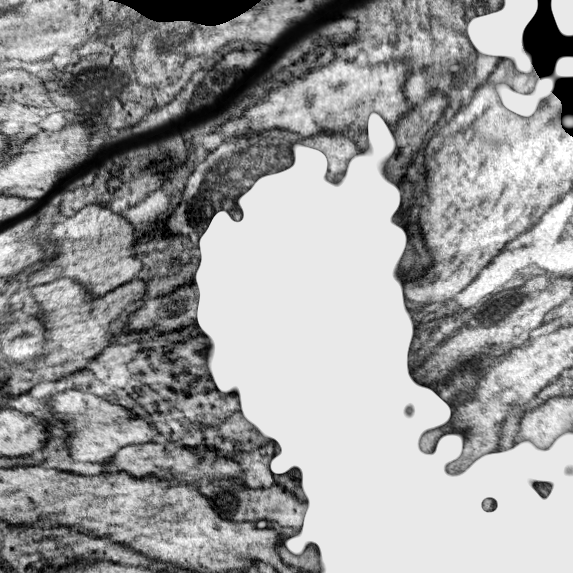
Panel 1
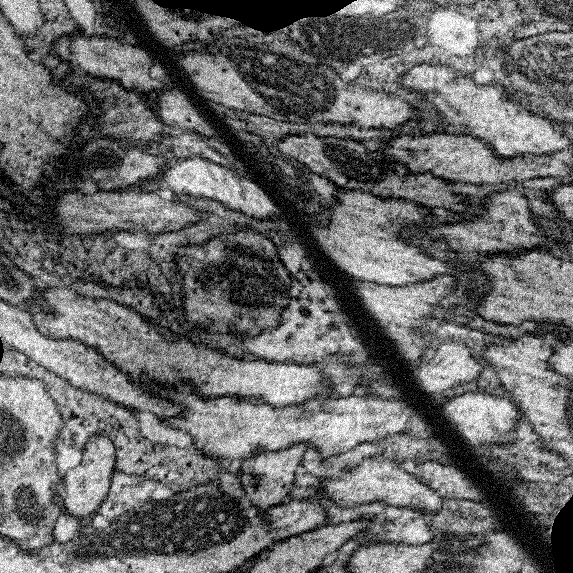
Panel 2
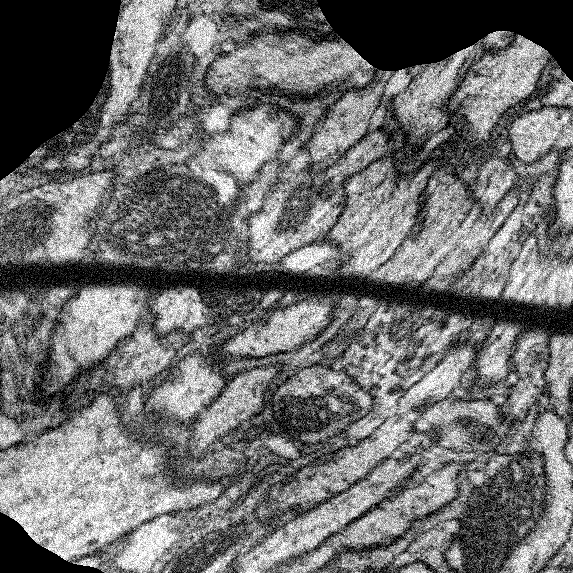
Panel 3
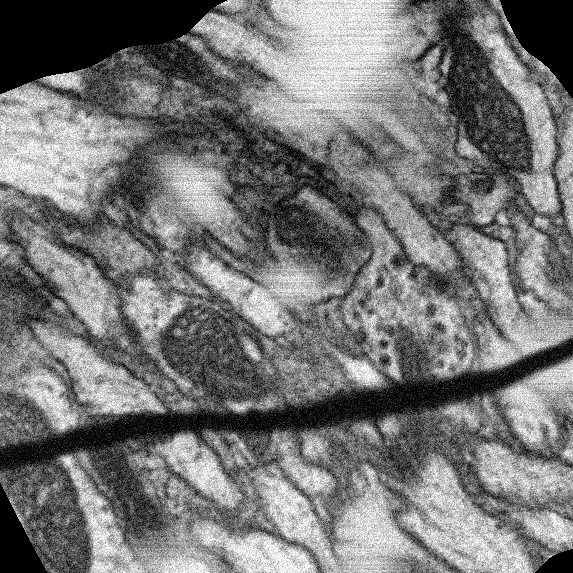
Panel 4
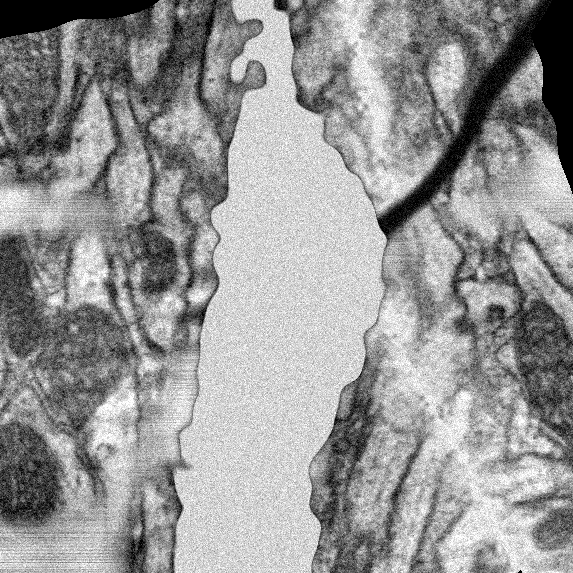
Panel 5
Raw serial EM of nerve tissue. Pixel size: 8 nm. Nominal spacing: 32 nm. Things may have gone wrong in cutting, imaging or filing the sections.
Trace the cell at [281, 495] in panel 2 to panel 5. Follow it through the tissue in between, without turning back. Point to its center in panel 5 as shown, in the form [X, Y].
[491, 304]

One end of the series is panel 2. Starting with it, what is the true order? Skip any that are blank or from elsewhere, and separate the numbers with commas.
2, 5, 4, 3, 1

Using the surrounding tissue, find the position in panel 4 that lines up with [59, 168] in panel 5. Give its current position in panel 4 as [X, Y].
[246, 565]

